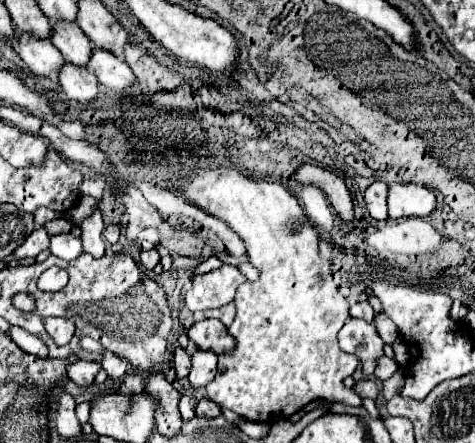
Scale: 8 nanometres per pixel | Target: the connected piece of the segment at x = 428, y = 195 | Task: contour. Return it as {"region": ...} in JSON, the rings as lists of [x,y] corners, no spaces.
{"region":[[[390,185],[388,191],[388,215],[390,219],[400,217],[426,217],[436,207],[434,191],[426,189],[424,185]]]}

